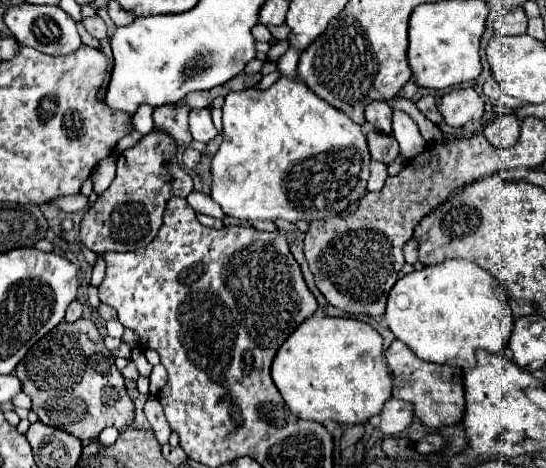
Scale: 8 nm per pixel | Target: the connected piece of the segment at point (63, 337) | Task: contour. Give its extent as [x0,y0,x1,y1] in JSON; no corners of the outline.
[16,319,134,439]

